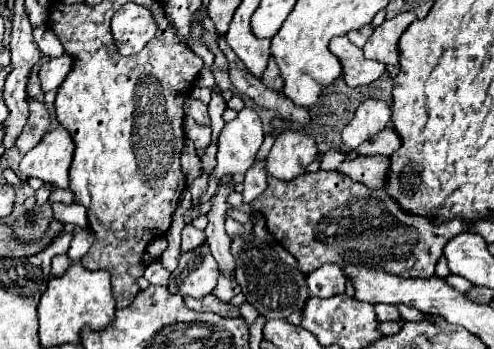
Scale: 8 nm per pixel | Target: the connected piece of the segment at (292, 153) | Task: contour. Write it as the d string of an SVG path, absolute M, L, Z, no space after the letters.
M287 124L267 156L267 174L279 180L293 180L305 172L305 166L317 158L319 150L315 140L303 130Z

